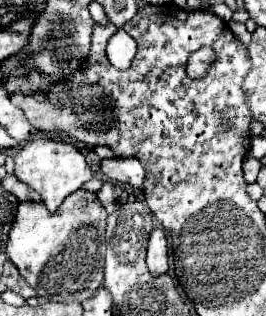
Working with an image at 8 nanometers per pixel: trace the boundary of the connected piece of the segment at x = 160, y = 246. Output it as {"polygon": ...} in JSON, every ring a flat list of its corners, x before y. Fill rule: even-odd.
{"polygon":[[155,228,147,246,147,266,153,276,161,276,167,272,167,236,165,230]]}

